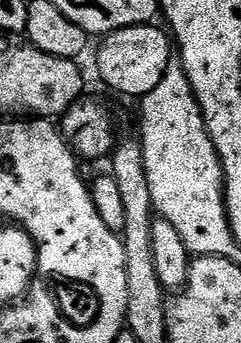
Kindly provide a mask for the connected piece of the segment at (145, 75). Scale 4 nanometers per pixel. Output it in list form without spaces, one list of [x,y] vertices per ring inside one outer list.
[[[156,24],[143,26],[127,26],[116,30],[103,39],[100,51],[96,54],[96,70],[100,78],[112,90],[125,94],[128,98],[139,100],[147,96],[149,92],[162,80],[168,63],[173,61],[174,46],[169,35],[156,27]]]

